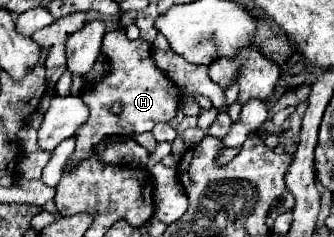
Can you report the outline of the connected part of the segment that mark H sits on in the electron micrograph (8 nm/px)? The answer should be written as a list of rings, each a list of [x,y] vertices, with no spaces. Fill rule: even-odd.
[[[125,30],[108,32],[102,40],[102,54],[108,58],[108,74],[100,84],[86,90],[84,102],[90,108],[90,118],[76,132],[76,150],[68,160],[68,166],[88,158],[92,148],[104,140],[104,136],[136,136],[154,128],[156,122],[170,122],[180,106],[180,88],[172,82],[152,60],[148,42],[128,40]],[[114,102],[122,104],[118,114],[112,112]]]

